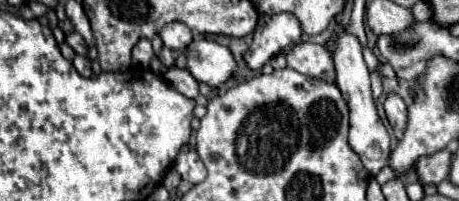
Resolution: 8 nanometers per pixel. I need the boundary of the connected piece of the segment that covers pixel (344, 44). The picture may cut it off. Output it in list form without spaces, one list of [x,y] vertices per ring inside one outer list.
[[[342,34],[336,40],[334,64],[336,64],[336,84],[338,84],[346,104],[350,108],[350,138],[348,138],[348,144],[360,156],[368,174],[376,176],[386,166],[386,158],[390,156],[390,136],[388,136],[388,130],[386,130],[384,122],[378,116],[378,108],[376,108],[376,102],[372,98],[370,72],[366,68],[364,58],[362,58],[362,46],[360,46],[358,38],[354,38],[352,34]]]

